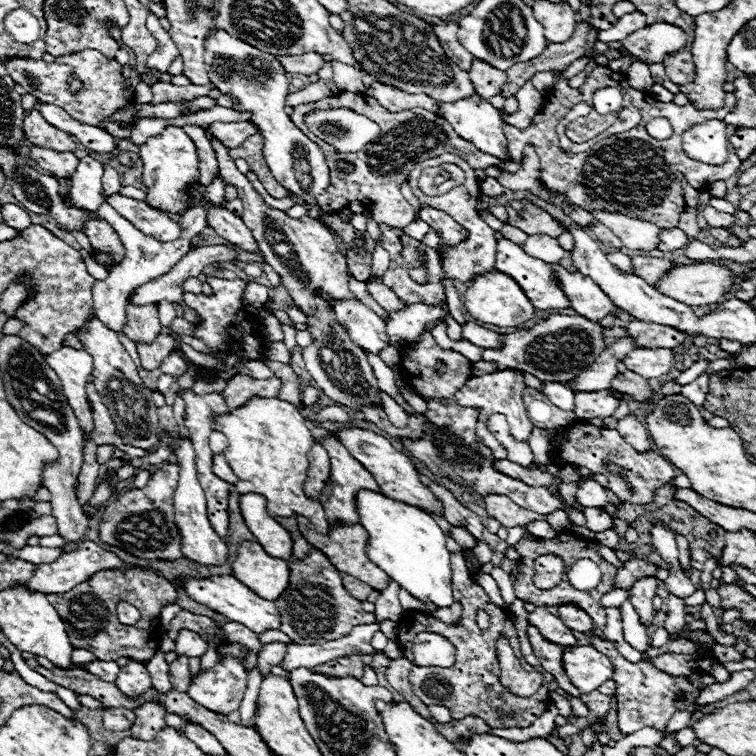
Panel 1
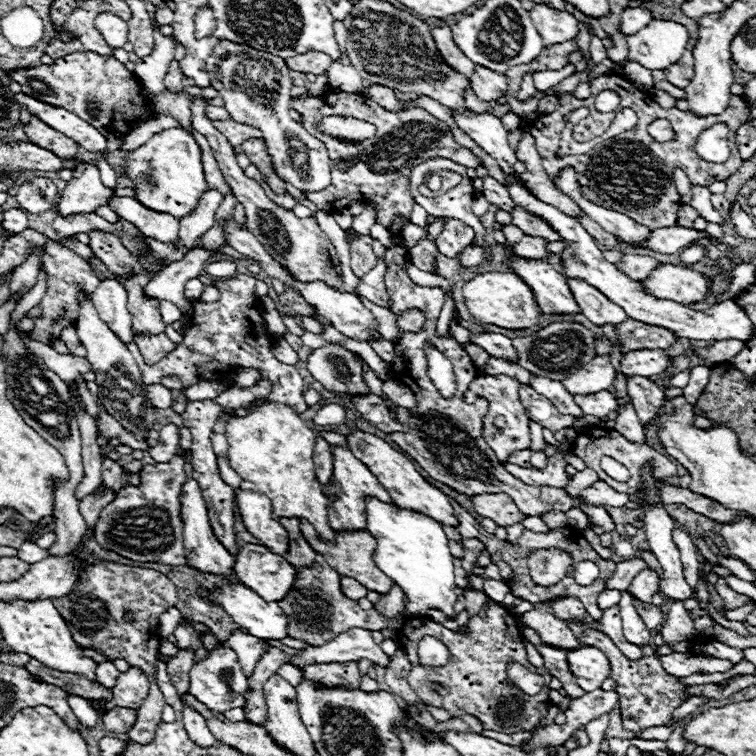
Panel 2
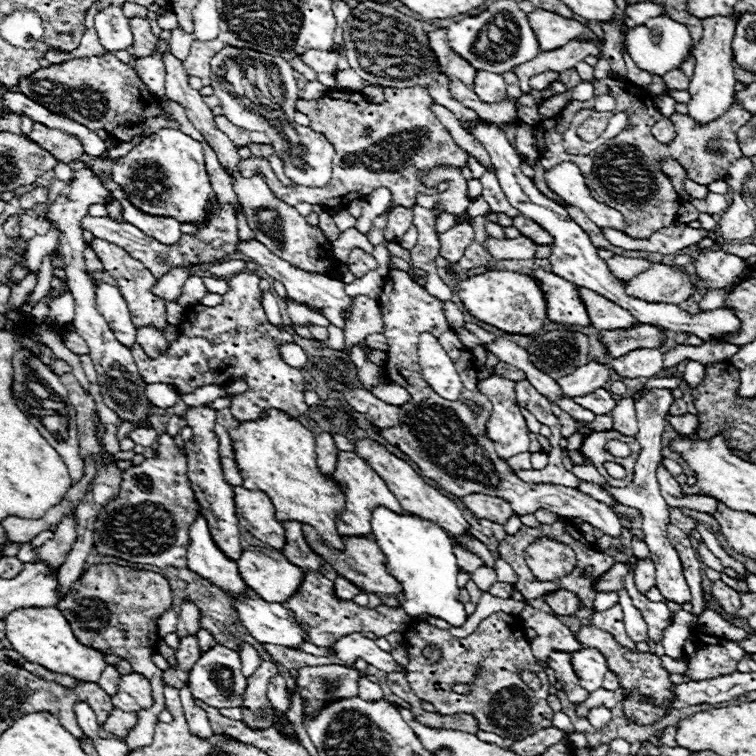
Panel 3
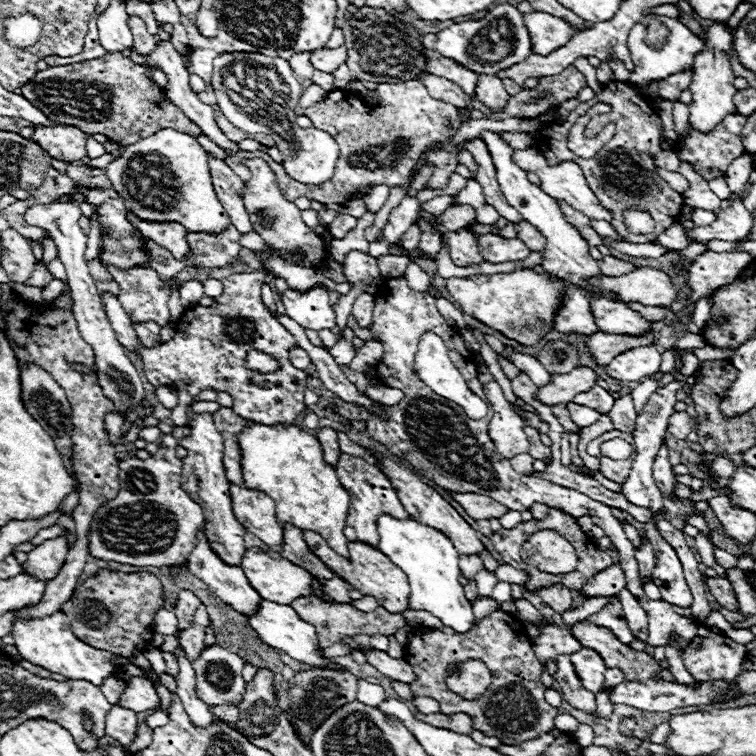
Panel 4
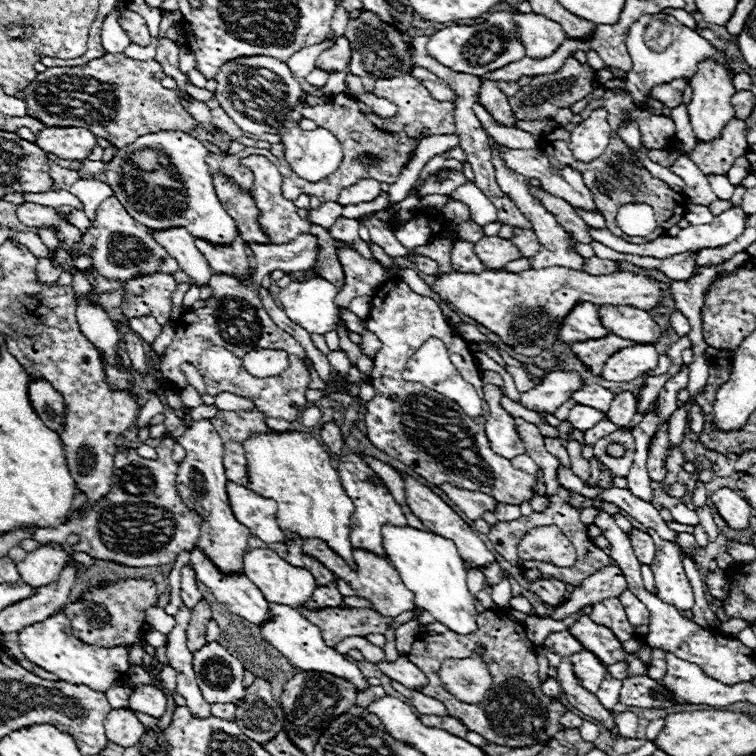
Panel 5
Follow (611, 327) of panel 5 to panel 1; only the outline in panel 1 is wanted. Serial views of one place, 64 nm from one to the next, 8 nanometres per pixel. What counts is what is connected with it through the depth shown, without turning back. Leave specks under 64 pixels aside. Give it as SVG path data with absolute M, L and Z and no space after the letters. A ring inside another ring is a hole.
M552 264L556 278L560 280L560 286L568 300L572 302L572 308L588 316L590 320L602 320L608 314L618 316L620 308L612 304L612 300L598 288L596 282L592 282L588 276L582 276L578 272L568 272L558 264Z

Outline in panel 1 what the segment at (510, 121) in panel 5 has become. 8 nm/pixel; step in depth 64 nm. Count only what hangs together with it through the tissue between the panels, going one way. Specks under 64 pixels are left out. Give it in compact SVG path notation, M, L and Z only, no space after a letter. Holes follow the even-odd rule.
M474 60L468 74L476 94L484 96L484 100L490 100L502 92L502 86L506 80L506 74L502 70L496 70L490 64L484 64L482 60Z

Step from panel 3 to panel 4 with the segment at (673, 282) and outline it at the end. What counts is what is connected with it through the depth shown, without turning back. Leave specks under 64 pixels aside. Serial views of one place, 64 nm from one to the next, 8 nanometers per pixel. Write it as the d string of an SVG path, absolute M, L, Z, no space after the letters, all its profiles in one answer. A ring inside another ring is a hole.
M638 268L624 276L594 276L588 282L602 290L616 292L622 302L668 306L676 300L676 288L670 276L654 268Z

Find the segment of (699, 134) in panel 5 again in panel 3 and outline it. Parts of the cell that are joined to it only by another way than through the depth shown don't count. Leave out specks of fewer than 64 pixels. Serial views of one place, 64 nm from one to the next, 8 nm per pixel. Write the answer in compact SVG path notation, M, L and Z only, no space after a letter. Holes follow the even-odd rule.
M712 16L712 18L704 18L702 20L704 26L704 34L702 40L694 46L692 56L694 56L694 76L690 80L688 92L690 92L690 102L688 102L688 114L698 122L698 124L708 124L712 120L718 120L724 112L728 112L728 108L734 102L734 68L732 68L732 48L730 42L734 38L734 28L736 28L736 20L732 20L732 16L724 18L724 16Z

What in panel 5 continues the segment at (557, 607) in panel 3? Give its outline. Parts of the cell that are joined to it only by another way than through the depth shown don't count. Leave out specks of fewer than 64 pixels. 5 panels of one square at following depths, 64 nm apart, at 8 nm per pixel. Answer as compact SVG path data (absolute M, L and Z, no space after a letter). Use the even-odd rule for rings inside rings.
M544 578L532 580L530 582L530 592L534 592L542 602L546 602L550 606L558 606L568 594L564 582L560 582L560 580L544 580Z

